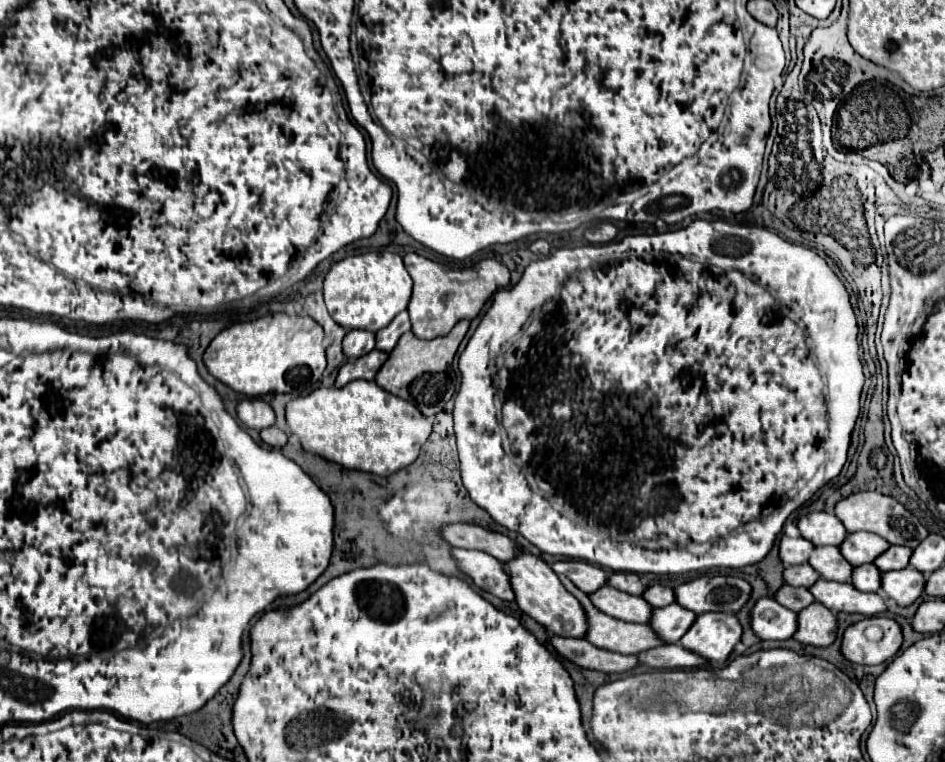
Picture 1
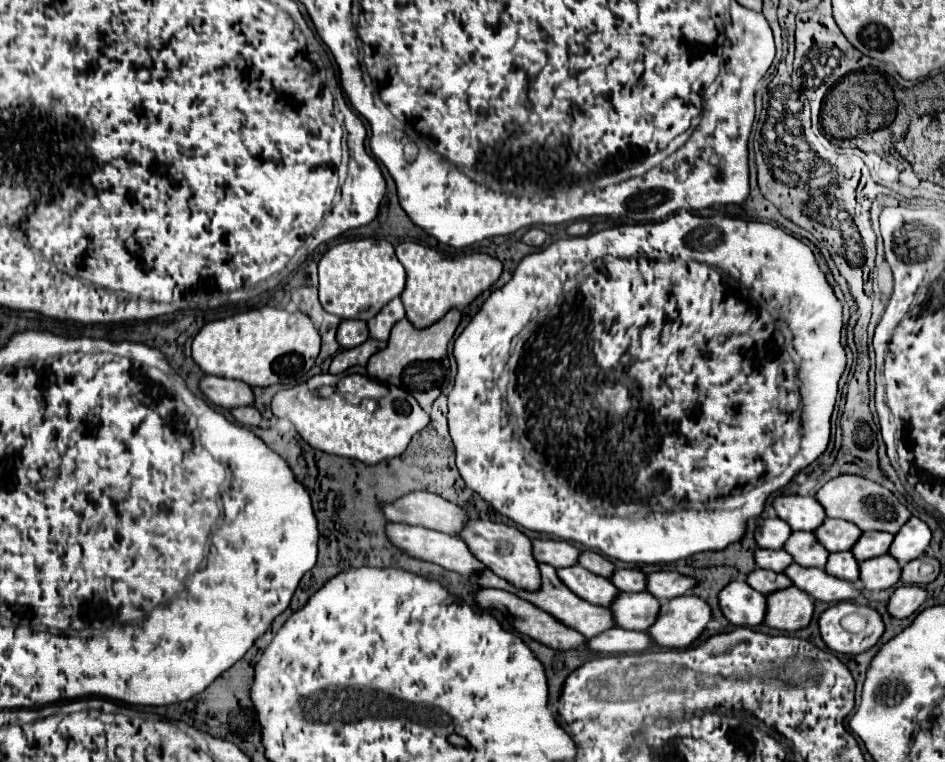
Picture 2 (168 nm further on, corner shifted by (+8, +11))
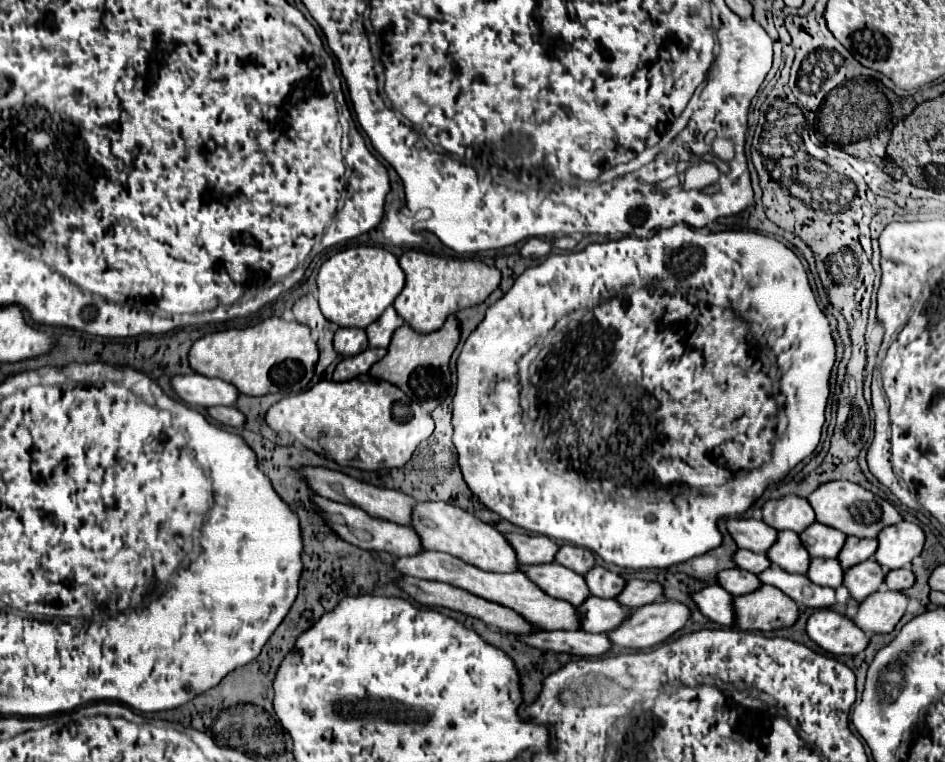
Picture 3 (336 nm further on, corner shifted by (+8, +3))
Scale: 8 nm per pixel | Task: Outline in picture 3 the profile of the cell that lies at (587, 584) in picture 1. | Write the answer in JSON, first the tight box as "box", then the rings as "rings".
{"box":[505,534,557,566],"rings":[[[505,534],[505,538],[515,548],[519,562],[525,566],[555,562],[557,544],[551,538],[529,536],[529,534]]]}

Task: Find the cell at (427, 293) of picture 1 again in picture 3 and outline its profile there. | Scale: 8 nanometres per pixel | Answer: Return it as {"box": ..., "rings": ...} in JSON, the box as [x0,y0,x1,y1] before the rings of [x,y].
{"box":[393,250,501,334],"rings":[[[407,250],[399,258],[399,264],[407,276],[407,282],[393,306],[409,326],[415,324],[413,328],[419,334],[439,330],[447,320],[447,316],[455,314],[457,310],[481,304],[499,286],[501,280],[501,272],[495,266],[491,268],[477,260],[457,260],[457,258],[445,260],[417,250]]]}

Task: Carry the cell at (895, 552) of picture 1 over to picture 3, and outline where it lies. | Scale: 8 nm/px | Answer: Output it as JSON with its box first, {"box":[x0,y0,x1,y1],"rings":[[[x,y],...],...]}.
{"box":[837,536,877,570],"rings":[[[849,536],[837,558],[841,560],[841,566],[845,570],[849,570],[855,564],[861,564],[861,562],[873,558],[873,552],[877,552],[877,540],[865,540],[865,538]]]}

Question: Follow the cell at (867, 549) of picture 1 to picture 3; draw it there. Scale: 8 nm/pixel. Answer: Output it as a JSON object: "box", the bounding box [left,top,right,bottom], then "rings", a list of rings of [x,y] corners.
{"box":[799,522,847,558],"rings":[[[819,522],[811,524],[805,532],[799,534],[799,538],[813,558],[837,558],[841,546],[845,546],[847,540],[843,532],[837,532],[835,528],[823,526]]]}

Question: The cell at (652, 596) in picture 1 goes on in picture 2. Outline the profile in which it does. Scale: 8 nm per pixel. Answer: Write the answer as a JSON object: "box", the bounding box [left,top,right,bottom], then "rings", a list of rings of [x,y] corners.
{"box":[609,568,645,592],"rings":[[[617,568],[609,582],[619,588],[621,592],[643,592],[645,590],[645,574],[639,570],[625,570],[625,568]]]}

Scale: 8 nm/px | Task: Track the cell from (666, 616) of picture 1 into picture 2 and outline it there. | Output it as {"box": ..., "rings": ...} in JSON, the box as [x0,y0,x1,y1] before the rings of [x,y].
{"box":[609,592,659,630],"rings":[[[621,592],[609,604],[615,626],[625,630],[647,630],[649,624],[657,620],[657,608],[659,608],[659,600],[649,596],[647,592],[641,594]]]}

